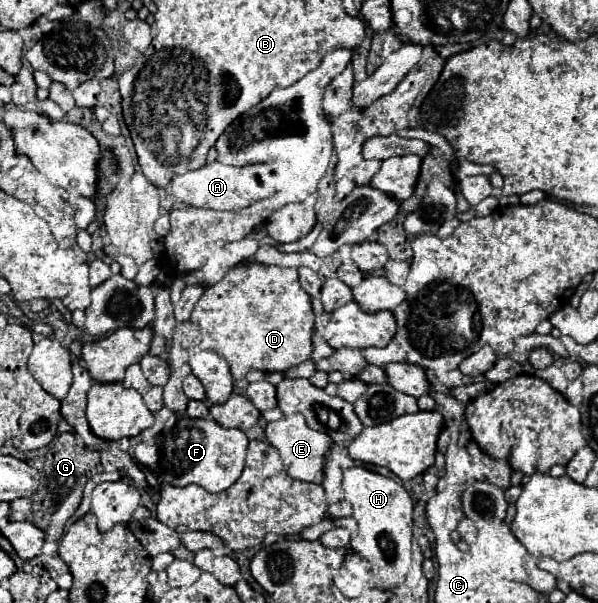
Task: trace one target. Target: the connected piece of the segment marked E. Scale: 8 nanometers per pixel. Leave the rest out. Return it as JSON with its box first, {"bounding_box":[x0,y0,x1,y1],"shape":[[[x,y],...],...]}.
{"bounding_box":[265,413,331,483],"shape":[[[299,413],[295,415],[285,415],[273,423],[267,423],[265,427],[265,439],[279,451],[279,457],[283,461],[283,471],[291,475],[293,479],[299,481],[311,481],[319,483],[321,481],[321,465],[323,465],[323,455],[327,447],[331,445],[331,437],[323,431],[311,429]]]}

